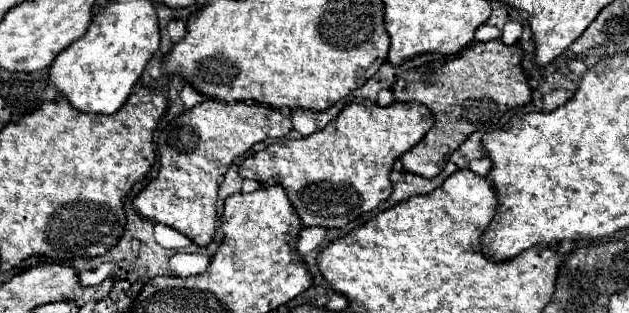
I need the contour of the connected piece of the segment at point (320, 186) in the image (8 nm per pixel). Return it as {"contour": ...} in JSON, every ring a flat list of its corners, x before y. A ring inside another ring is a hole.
{"contour":[[365,100,363,104,349,104,341,110,341,114,327,124,325,130,319,130,311,136,299,140,273,142,265,150,249,156,239,166,239,174,243,178,257,180,261,184,281,184,293,206,297,208,303,226,325,226,325,228,343,228,359,216,375,210,381,202,385,202,393,184,389,174,397,158,409,152,433,126,433,114,425,104,419,102,393,102,391,106,379,106,377,102]]}

